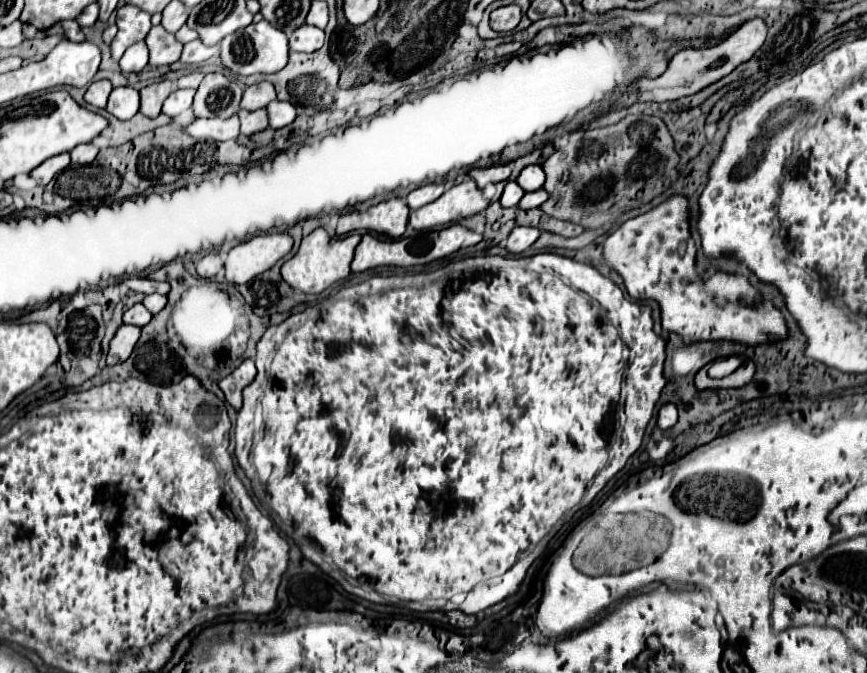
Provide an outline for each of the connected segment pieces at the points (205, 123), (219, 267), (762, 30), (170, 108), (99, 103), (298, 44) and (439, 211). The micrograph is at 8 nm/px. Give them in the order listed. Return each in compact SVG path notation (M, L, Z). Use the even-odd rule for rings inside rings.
M233 115L227 121L223 121L223 119L195 119L185 129L185 133L199 139L199 141L237 139L237 135L239 135L239 119L237 119L237 115Z
M219 252L209 253L205 255L199 263L197 263L197 273L203 278L211 279L217 273L221 273L224 269L224 260Z
M763 19L747 21L731 37L727 37L723 43L719 43L715 47L683 49L683 51L679 51L671 59L667 71L661 77L657 77L657 79L641 77L641 79L631 83L631 91L635 91L639 95L639 101L657 101L657 103L675 101L675 99L693 95L693 93L705 89L707 85L723 79L725 75L729 75L737 65L749 61L763 47L765 39L767 39L767 23Z
M195 89L173 91L163 103L163 113L169 117L177 117L177 115L185 113L193 105L193 97L195 97Z
M107 79L95 81L95 83L89 85L89 89L87 89L87 93L85 93L85 101L87 101L89 105L93 105L95 109L105 109L111 89L113 89L111 81L107 81Z
M307 23L289 35L289 47L301 53L313 53L321 49L323 41L325 41L325 31Z
M473 181L459 183L453 185L449 191L445 191L437 201L417 211L411 211L409 225L417 231L443 227L457 219L481 213L483 209L487 209L487 205L489 201L483 197L483 193Z

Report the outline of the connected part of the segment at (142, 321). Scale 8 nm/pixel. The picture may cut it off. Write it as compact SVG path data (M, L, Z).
M137 303L137 305L133 305L133 307L129 307L129 309L125 311L123 321L125 321L125 323L131 323L131 325L145 327L145 325L151 321L151 317L153 317L153 315L151 315L141 303Z

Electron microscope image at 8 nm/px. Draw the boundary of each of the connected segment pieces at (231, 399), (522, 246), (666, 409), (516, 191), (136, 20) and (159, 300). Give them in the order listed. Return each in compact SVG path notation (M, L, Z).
M245 359L231 375L227 375L225 379L219 381L221 391L225 393L225 399L233 409L237 409L237 411L241 409L241 405L243 405L243 389L249 383L253 383L255 375L257 375L255 361L253 359Z
M515 227L507 239L507 249L513 255L523 253L525 249L529 249L539 237L539 231L535 227Z
M663 405L661 407L661 411L659 411L659 417L657 417L657 427L659 429L671 429L673 425L677 423L677 409L675 409L675 405Z
M509 181L509 183L505 185L505 191L503 191L499 203L501 203L503 207L515 207L523 195L525 195L525 191L523 191L515 181Z
M123 5L117 11L117 27L119 33L111 43L111 55L115 61L121 59L121 55L137 41L145 41L145 37L151 31L151 13L145 13L143 9L135 5Z
M153 293L153 295L147 295L143 299L143 305L155 315L155 313L159 313L167 305L167 297L165 295L159 295L159 293Z

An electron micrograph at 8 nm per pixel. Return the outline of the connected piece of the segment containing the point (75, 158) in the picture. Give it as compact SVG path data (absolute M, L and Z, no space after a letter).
M85 143L85 145L77 145L73 151L70 152L71 165L91 165L97 157L99 149L93 143Z

